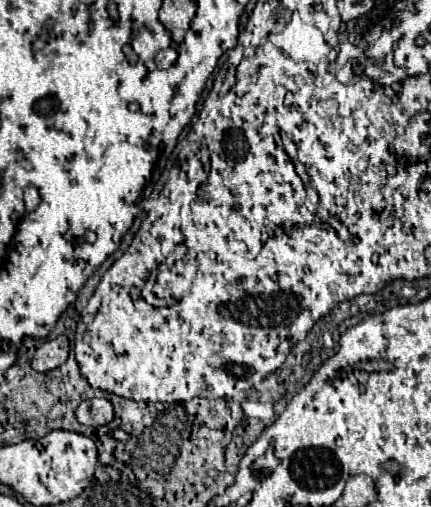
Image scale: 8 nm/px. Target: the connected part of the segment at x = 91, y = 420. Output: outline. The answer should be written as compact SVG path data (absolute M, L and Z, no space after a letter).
M105 397L89 399L89 401L83 401L77 407L75 417L77 417L77 421L81 425L101 427L101 425L107 425L113 419L113 407L111 407L111 403Z

